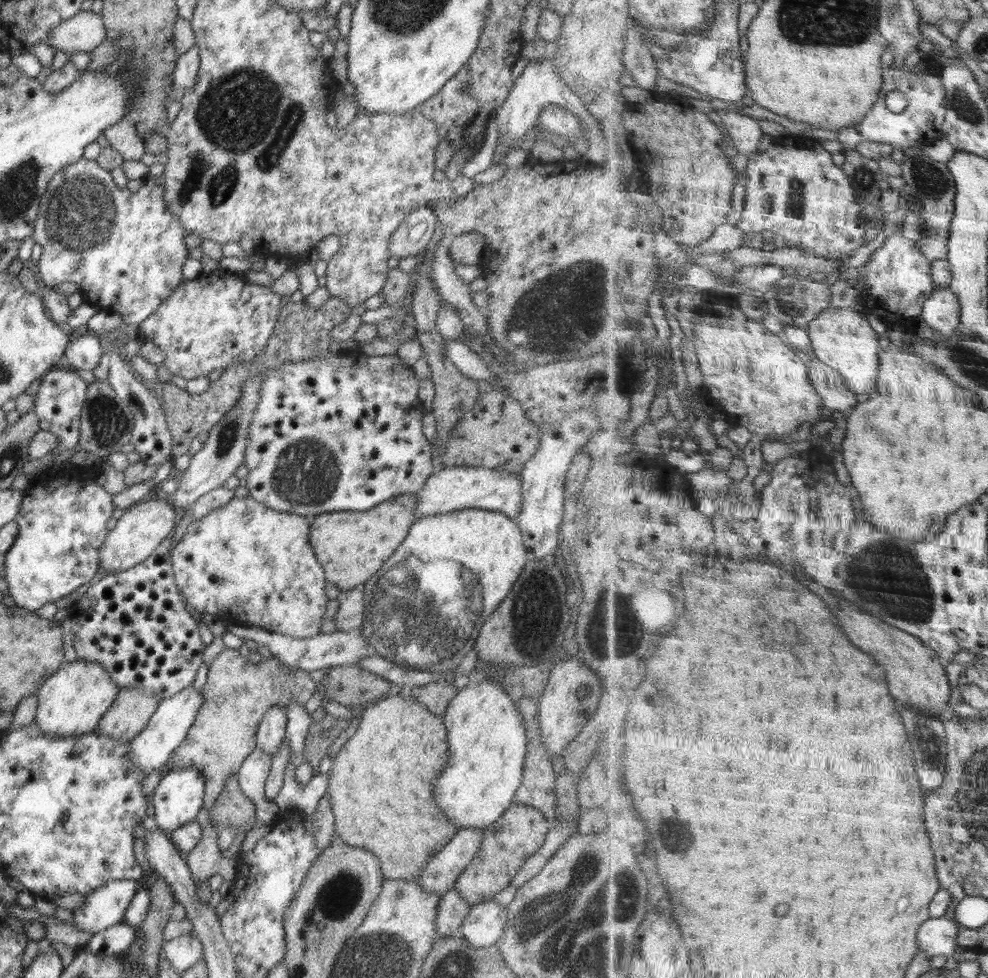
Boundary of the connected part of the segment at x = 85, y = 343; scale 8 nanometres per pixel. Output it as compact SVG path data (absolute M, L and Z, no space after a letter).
M73 334L65 350L66 360L74 369L93 370L104 362L106 347L96 335Z

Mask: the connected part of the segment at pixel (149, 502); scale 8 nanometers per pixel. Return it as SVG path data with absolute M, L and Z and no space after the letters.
M154 494L149 498L141 500L139 503L131 506L126 513L116 522L116 526L107 532L104 544L99 550L99 566L102 567L106 575L122 572L144 562L152 552L160 546L160 543L169 538L175 528L176 512L174 506L170 503L169 499L158 494Z

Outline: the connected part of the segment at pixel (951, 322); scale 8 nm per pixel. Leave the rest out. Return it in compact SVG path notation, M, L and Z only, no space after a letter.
M950 287L935 290L935 294L925 304L925 322L946 336L956 334L963 323L963 308L960 297Z

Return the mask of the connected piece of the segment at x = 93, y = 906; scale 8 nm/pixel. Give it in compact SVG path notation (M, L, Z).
M136 880L109 881L85 895L85 902L72 912L72 924L95 935L121 923L130 901L141 887Z

